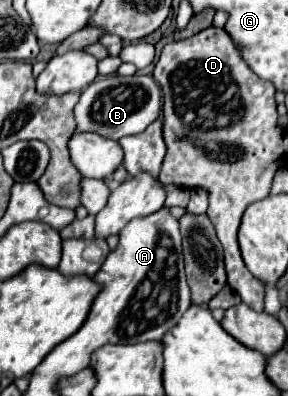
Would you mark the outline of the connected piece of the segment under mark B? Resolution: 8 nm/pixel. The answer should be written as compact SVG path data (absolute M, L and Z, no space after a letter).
M103 76L81 92L73 108L77 132L95 132L99 136L119 140L129 134L143 132L161 112L161 90L151 76Z

